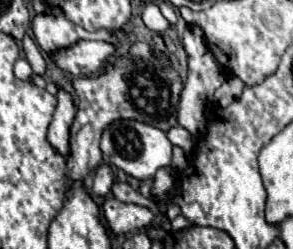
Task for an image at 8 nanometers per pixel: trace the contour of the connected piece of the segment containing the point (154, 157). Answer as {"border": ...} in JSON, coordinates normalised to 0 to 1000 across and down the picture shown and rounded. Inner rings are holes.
{"border":[[[399,482],[372,514],[358,514],[352,554],[345,554],[345,602],[365,651],[392,659],[427,699],[468,723],[522,723],[543,675],[584,667],[584,627],[590,627],[584,610],[590,578],[577,570],[556,522],[488,498],[488,490],[461,490],[461,482]]]}

